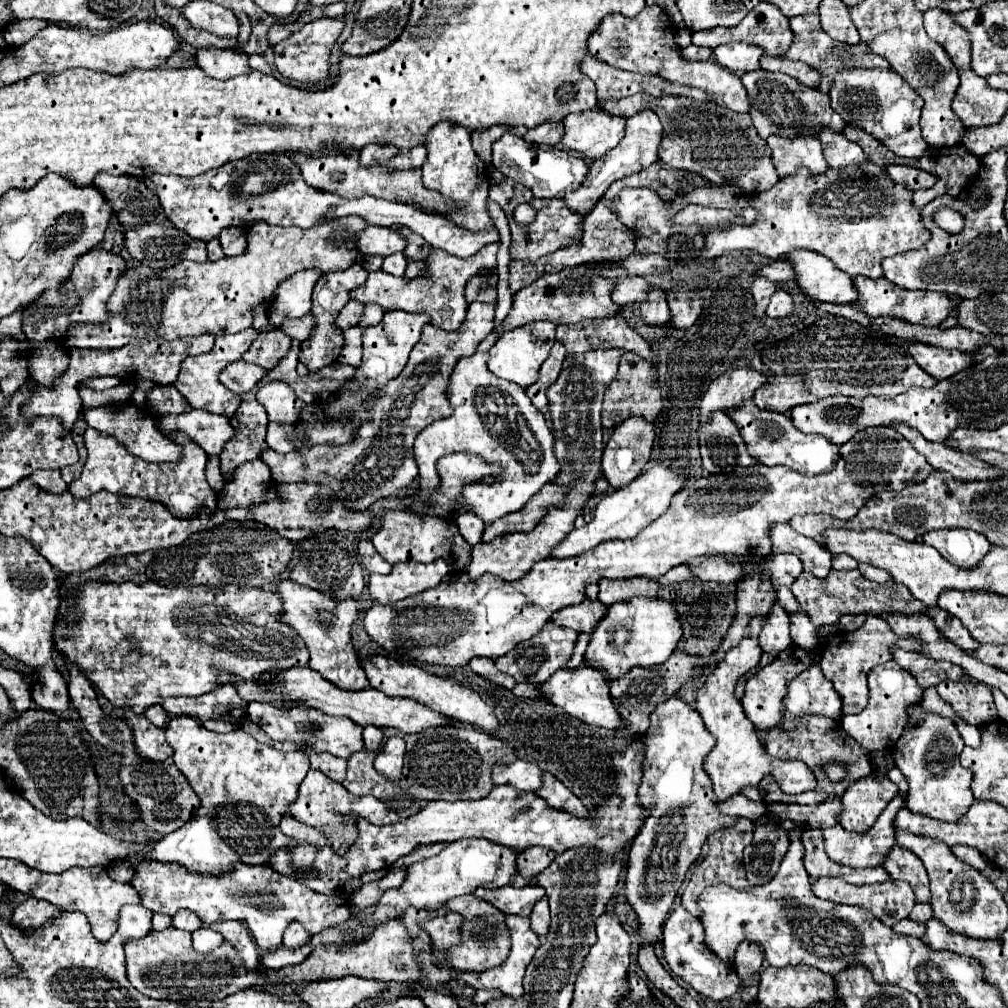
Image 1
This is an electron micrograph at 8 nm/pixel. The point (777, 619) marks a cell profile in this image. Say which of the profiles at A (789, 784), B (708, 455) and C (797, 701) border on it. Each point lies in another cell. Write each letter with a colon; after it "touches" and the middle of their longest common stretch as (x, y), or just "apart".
A: touches (759, 635)
B: apart
C: apart

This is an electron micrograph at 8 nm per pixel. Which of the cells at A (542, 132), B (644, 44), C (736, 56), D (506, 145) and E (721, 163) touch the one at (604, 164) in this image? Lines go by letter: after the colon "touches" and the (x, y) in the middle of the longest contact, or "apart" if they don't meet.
A: apart
B: apart
C: apart
D: touches (578, 186)
E: touches (662, 129)

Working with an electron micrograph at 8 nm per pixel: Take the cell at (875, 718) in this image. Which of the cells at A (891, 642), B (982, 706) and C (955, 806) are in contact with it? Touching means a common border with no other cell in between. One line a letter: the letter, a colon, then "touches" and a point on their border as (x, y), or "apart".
A: touches (867, 688)
B: touches (954, 710)
C: touches (941, 716)

